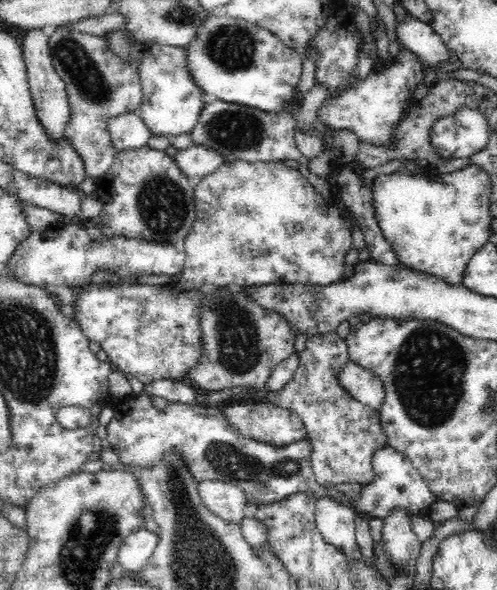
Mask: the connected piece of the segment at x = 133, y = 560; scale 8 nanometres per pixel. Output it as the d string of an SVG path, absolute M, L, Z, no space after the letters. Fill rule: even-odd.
M145 527L125 537L120 551L117 552L117 561L126 574L135 574L141 570L149 562L158 542L159 535Z

